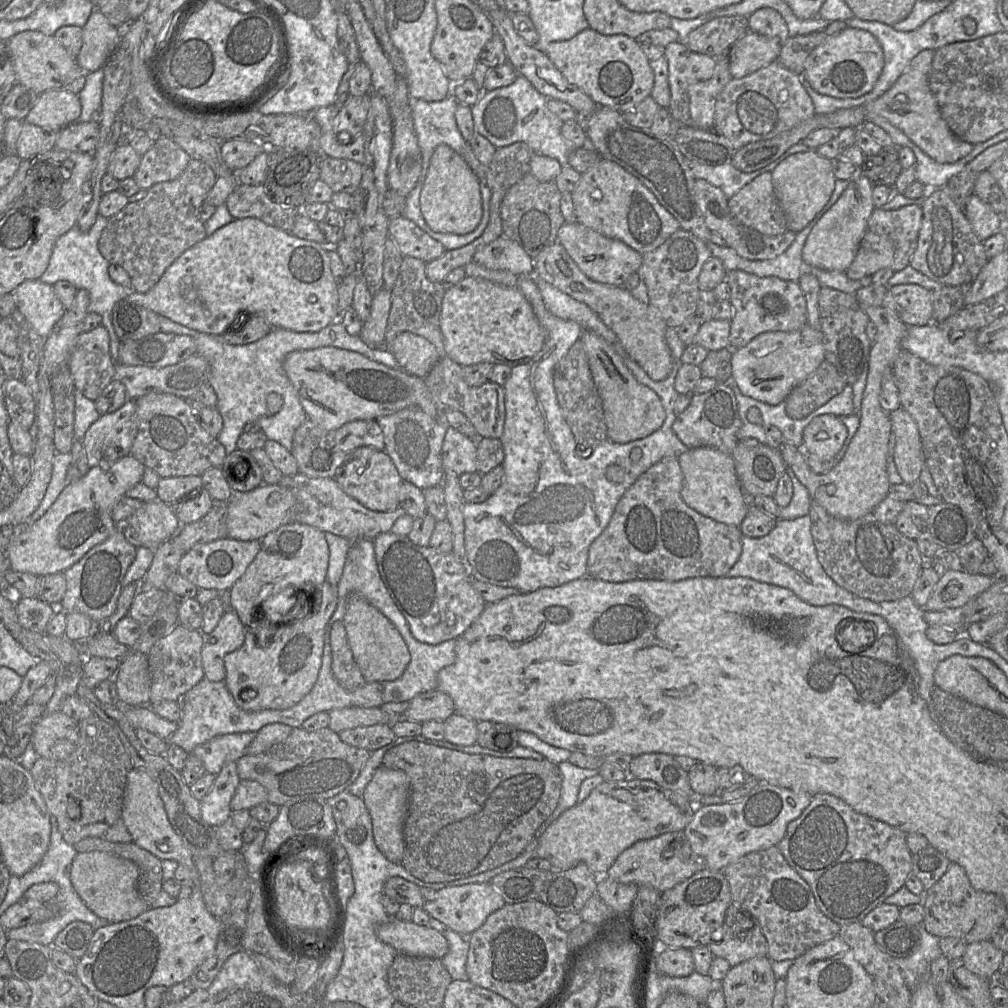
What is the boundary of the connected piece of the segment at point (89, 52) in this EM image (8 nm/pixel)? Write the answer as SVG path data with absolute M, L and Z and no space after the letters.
M95 8L86 24L82 27L82 46L75 58L80 70L88 73L102 68L117 50L120 42L121 38L117 32L117 27L111 25L100 10Z

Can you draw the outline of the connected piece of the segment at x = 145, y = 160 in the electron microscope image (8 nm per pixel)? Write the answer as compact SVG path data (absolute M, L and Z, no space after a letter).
M155 136L153 146L141 157L133 179L140 189L178 178L191 161L190 156L170 137Z

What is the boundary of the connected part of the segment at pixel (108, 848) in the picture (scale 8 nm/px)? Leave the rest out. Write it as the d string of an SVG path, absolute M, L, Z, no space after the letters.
M87 837L74 844L78 853L101 851L131 860L139 868L137 890L149 906L162 890L162 861L135 843L114 843Z

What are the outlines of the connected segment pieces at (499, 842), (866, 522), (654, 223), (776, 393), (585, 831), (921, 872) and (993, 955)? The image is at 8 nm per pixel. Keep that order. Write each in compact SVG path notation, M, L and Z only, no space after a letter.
M414 741L388 750L381 765L401 770L408 776L410 791L403 829L405 849L401 865L412 876L428 883L460 880L515 859L557 807L562 787L562 773L558 765L546 758L497 758Z
M811 500L808 515L817 558L826 574L837 585L874 602L896 601L911 595L927 562L920 554L915 540L905 537L893 524L878 521L873 512L855 520L842 520L831 516L822 506Z
M599 158L595 165L581 174L571 195L576 222L620 240L642 255L660 246L680 229L679 222L638 178L604 158Z
M806 323L794 331L761 333L735 350L731 358L732 378L745 396L769 405L778 405L786 400L796 386L813 374L824 360L823 333Z
M628 776L623 781L604 781L593 789L583 802L566 810L544 831L534 857L548 860L554 871L566 870L584 863L595 875L602 876L616 858L634 843L668 832L682 832L692 819L695 809L694 801L684 794L664 789L650 780L639 780Z
M929 844L912 855L911 860L911 873L921 881L924 891L941 878L951 863L947 857Z
M991 940L974 942L967 945L965 952L961 957L961 961L966 969L982 978L991 979L993 983L996 981L996 972L999 969L1004 953L997 949Z

